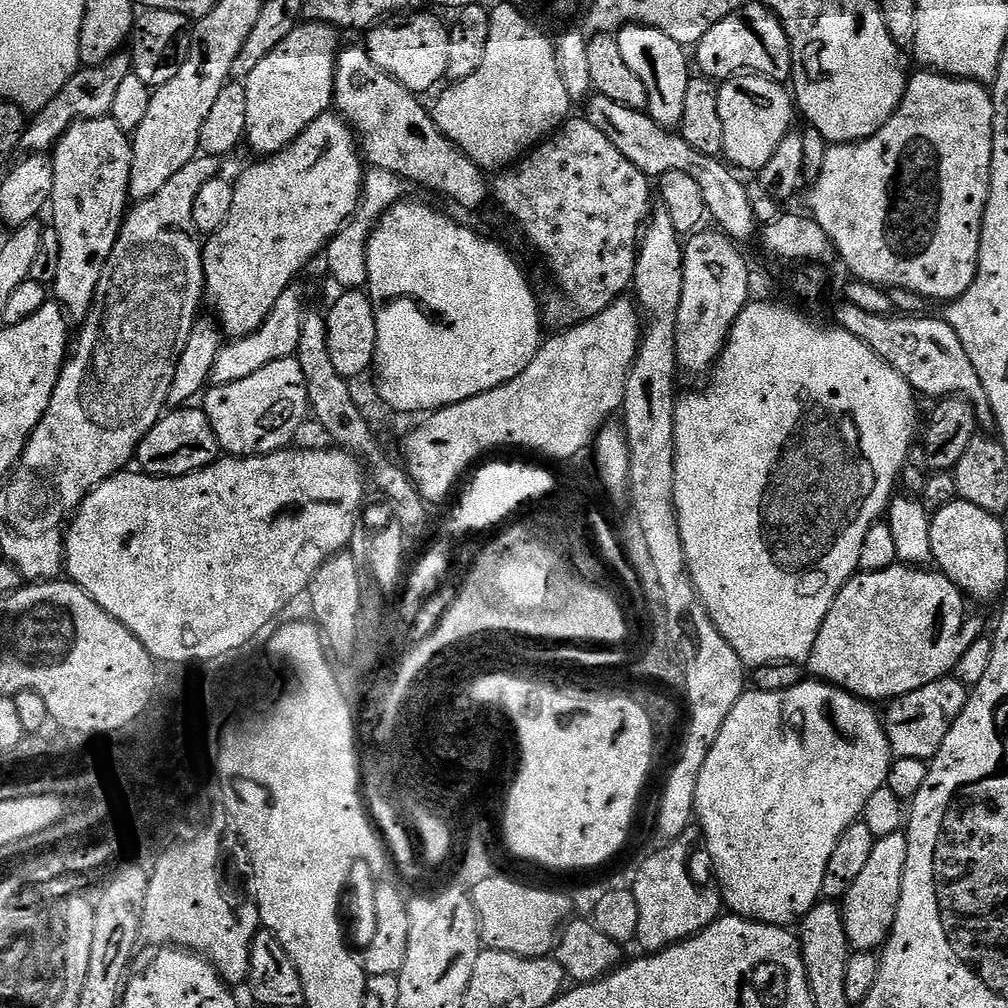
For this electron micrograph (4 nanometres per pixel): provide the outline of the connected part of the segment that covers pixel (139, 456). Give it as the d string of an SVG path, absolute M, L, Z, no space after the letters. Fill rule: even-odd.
M180 406L161 416L146 433L135 450L134 460L139 471L146 476L185 476L188 472L210 467L221 456L222 449L214 434L214 426L210 426L210 418L206 418L203 407Z

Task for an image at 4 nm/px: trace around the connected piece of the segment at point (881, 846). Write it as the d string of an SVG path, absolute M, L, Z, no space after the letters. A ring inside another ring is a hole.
M903 831L879 837L862 874L844 896L842 911L846 938L855 951L876 952L892 933L894 918L898 914L902 878L906 870L907 849L908 837Z

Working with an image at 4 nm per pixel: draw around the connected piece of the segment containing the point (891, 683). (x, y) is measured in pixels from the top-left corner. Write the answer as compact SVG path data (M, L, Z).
M895 564L882 571L876 572L858 572L851 577L844 584L842 590L837 594L835 602L831 604L830 610L827 612L826 618L823 620L822 626L819 628L818 638L815 639L814 648L806 661L806 667L815 679L823 683L832 684L836 688L843 689L844 692L850 693L861 700L866 700L879 704L878 702L890 702L894 699L900 699L914 690L921 689L922 686L929 685L930 682L941 680L944 676L951 675L958 664L958 661L970 646L983 635L984 622L976 612L969 613L967 604L967 597L964 592L957 586L956 583L951 582L950 579L938 571L930 568L923 568L913 565Z

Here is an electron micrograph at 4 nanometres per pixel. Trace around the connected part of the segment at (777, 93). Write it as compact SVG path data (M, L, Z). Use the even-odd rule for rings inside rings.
M755 74L734 76L723 81L719 89L718 115L722 117L723 159L741 173L759 174L766 162L774 158L774 150L778 150L778 145L793 131L793 93L781 81Z

